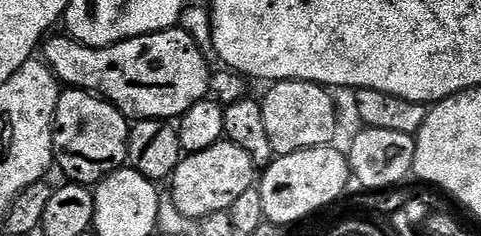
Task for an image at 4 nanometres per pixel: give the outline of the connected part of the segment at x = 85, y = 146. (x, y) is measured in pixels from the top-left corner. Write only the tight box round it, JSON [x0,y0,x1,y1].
[52,89,129,188]

